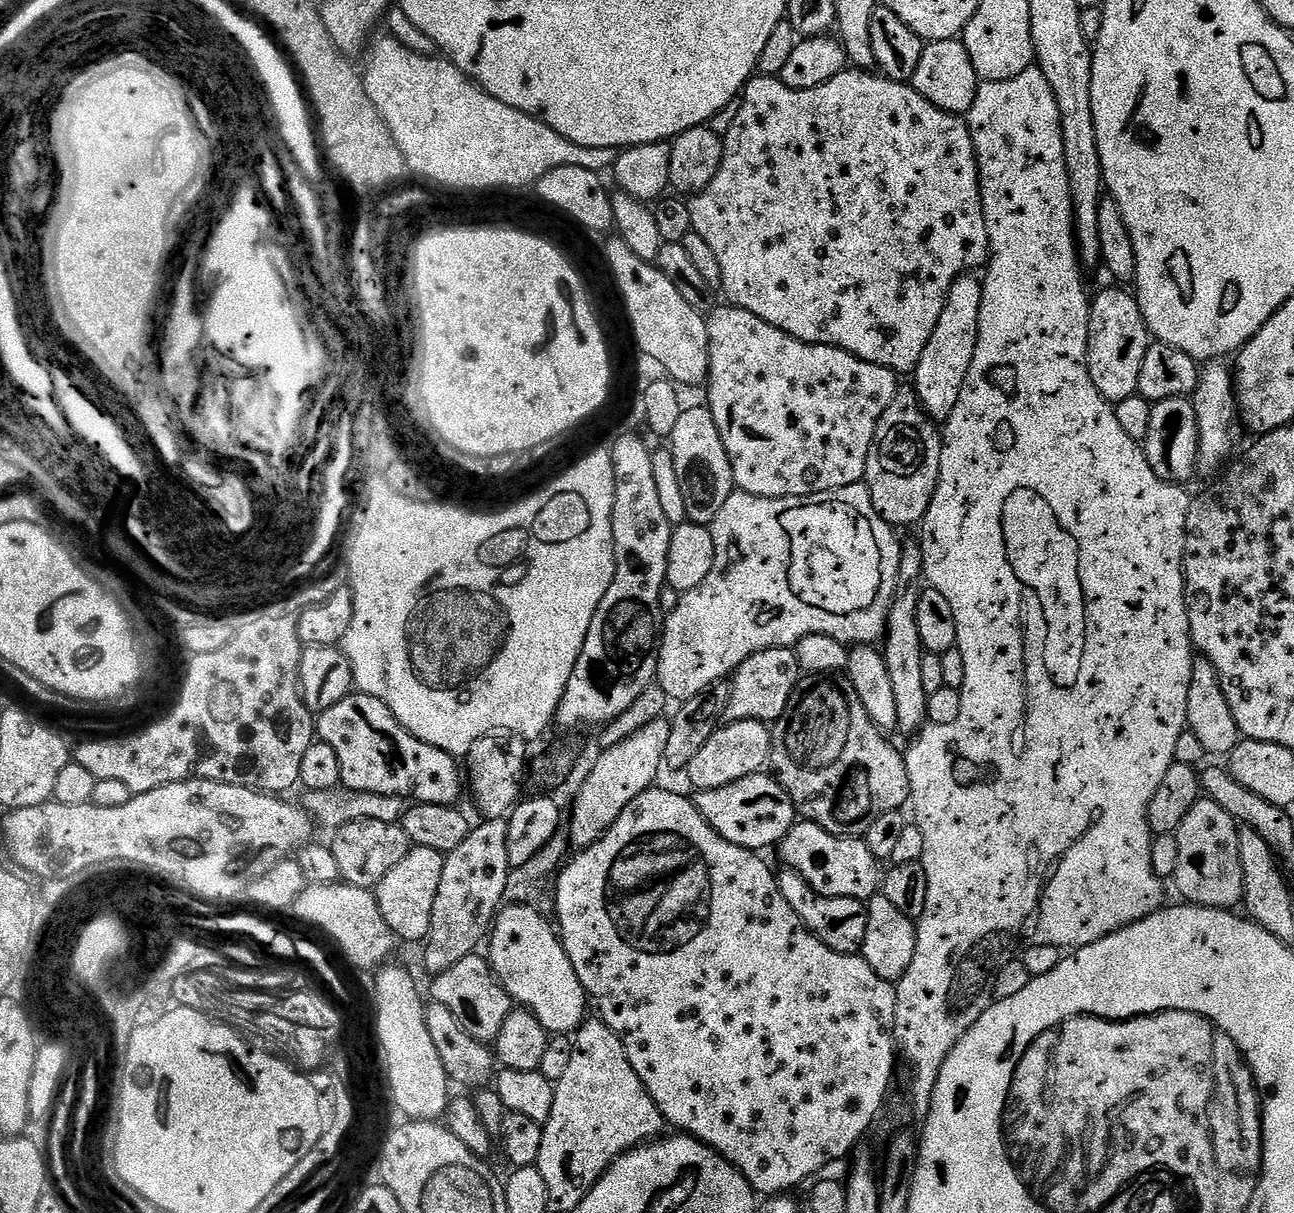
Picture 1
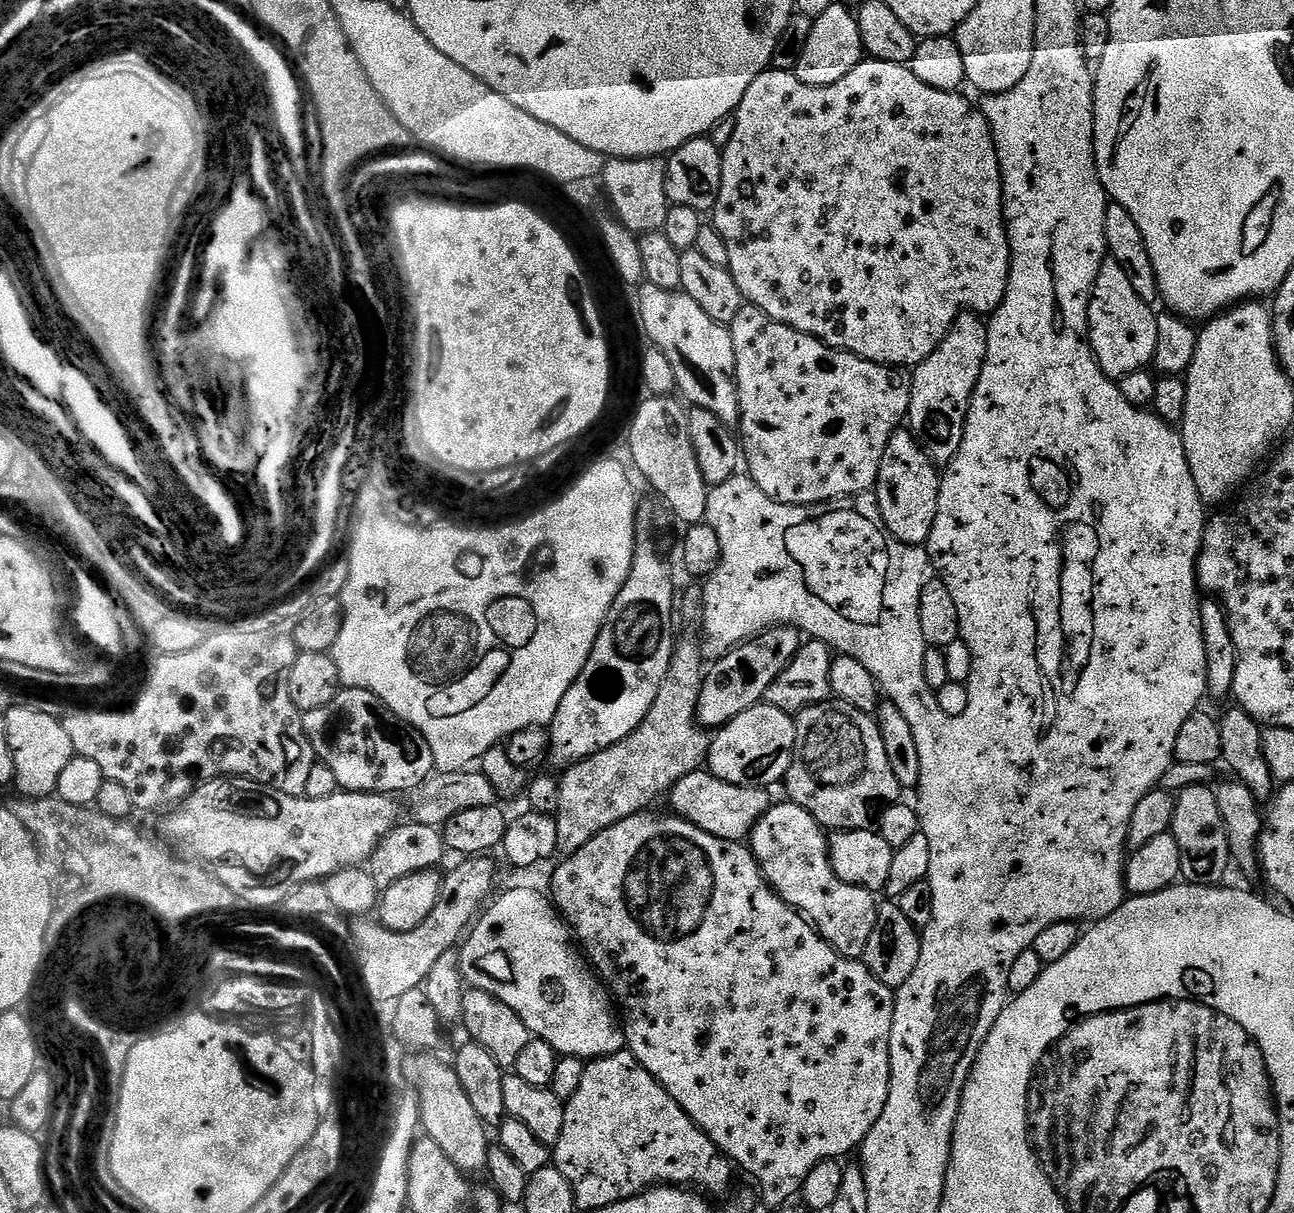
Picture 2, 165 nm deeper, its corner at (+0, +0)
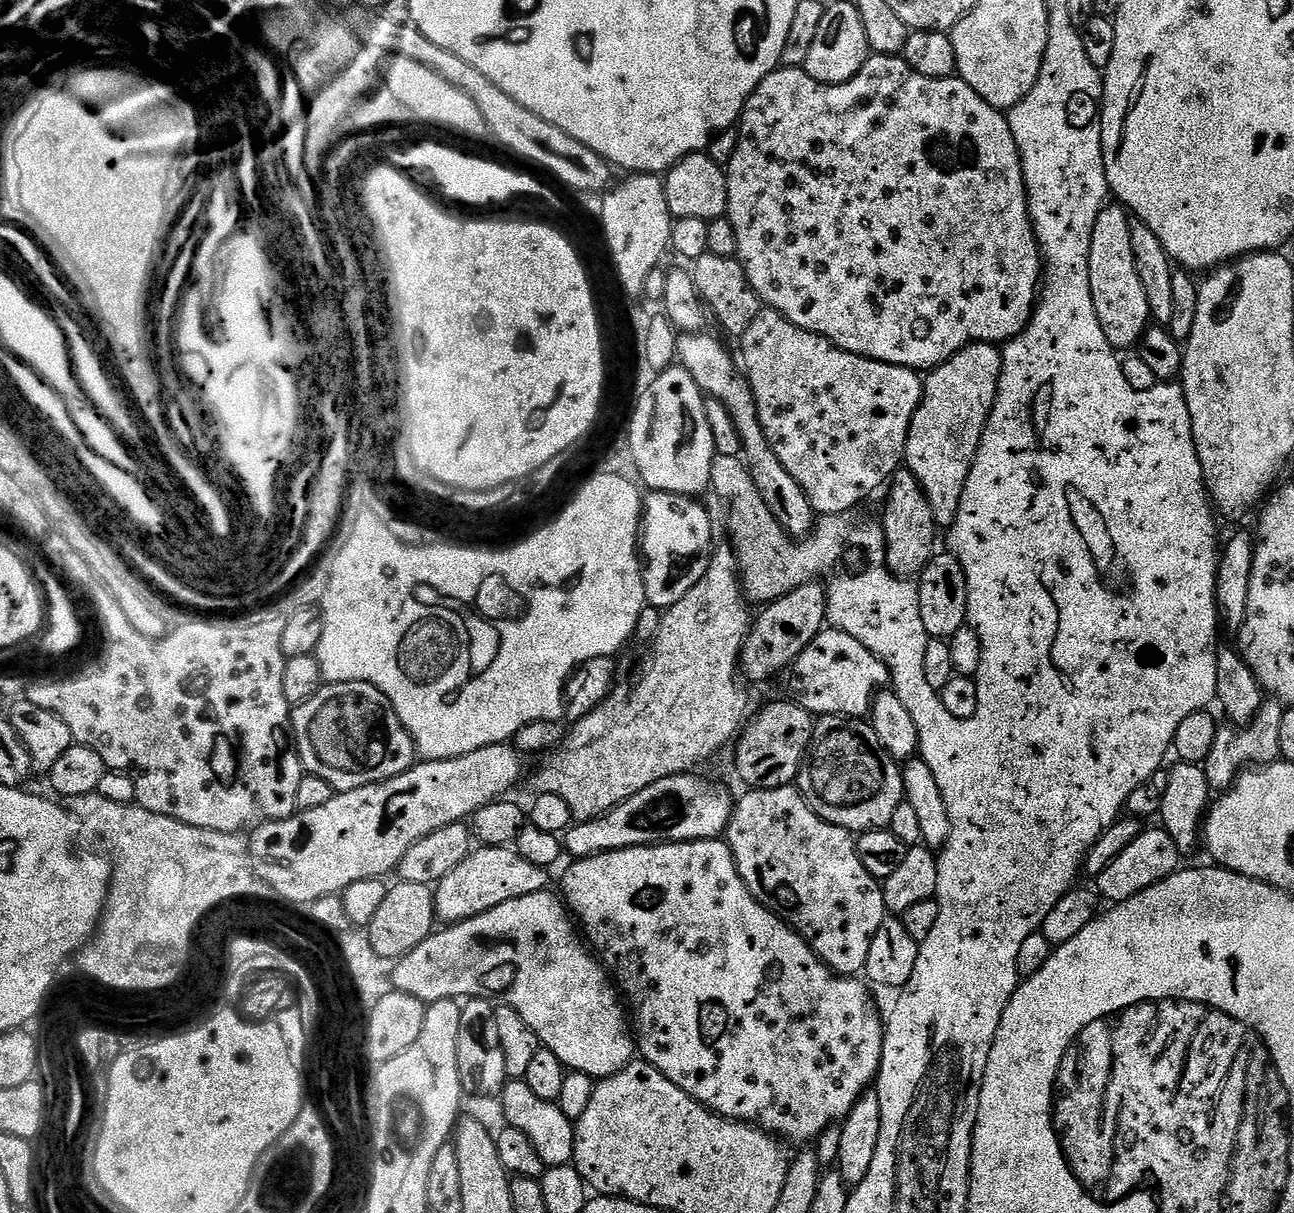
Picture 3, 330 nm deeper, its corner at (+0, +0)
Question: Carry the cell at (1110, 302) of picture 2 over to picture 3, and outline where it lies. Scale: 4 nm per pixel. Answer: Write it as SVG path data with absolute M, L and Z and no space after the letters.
M1119 202L1109 203L1098 214L1094 222L1094 238L1090 238L1090 294L1094 294L1094 310L1098 310L1098 322L1102 322L1102 330L1106 338L1117 350L1132 350L1139 345L1144 331L1150 326L1150 302L1146 302L1146 290L1142 286L1142 278L1138 276L1138 266L1134 262L1134 245L1130 242L1130 213Z

